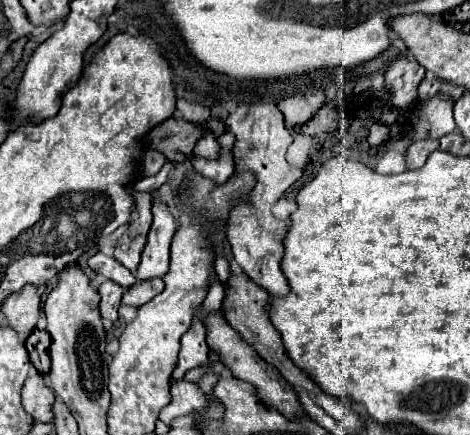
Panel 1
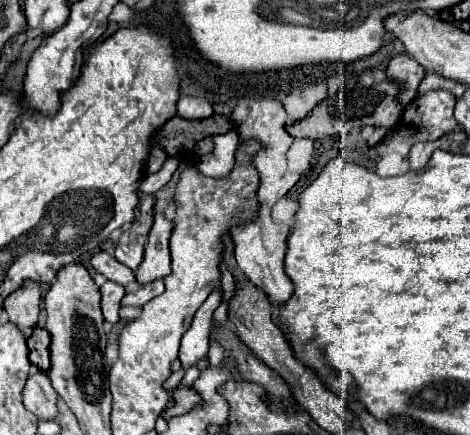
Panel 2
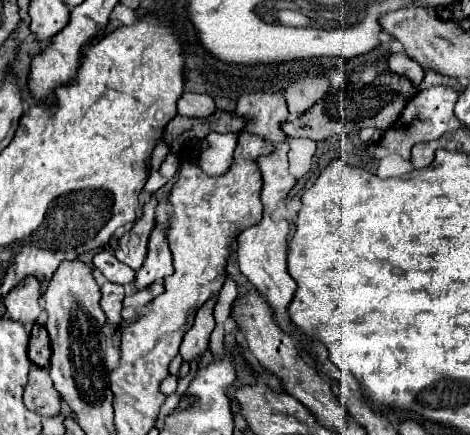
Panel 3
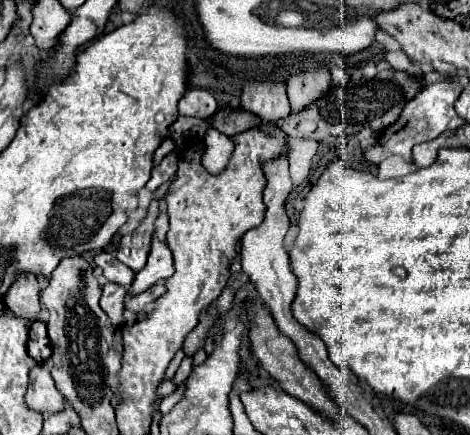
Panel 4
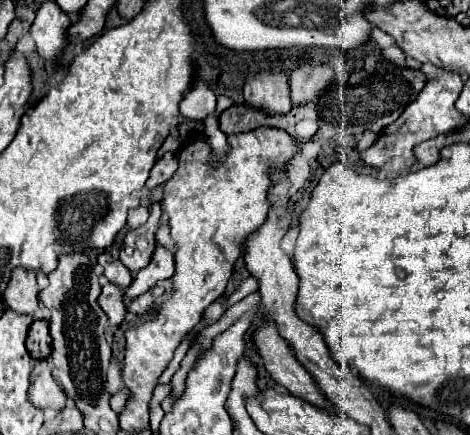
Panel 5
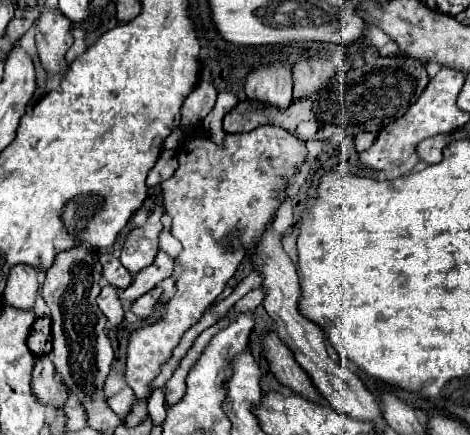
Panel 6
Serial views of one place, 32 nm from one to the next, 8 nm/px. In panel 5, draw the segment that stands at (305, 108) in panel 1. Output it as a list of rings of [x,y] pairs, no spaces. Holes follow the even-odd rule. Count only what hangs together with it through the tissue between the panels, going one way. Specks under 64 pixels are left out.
[[[304,64],[290,74],[290,100],[292,104],[306,104],[316,98],[332,80],[332,68],[328,64]]]

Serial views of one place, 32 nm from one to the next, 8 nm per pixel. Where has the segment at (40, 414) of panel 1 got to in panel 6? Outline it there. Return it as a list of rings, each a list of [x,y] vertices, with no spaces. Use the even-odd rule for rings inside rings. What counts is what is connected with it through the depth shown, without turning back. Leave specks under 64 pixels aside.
[[[48,356],[36,358],[34,372],[32,372],[32,394],[44,406],[62,408],[66,404],[68,392],[64,390],[64,384],[60,384],[60,380],[56,380],[54,364]]]

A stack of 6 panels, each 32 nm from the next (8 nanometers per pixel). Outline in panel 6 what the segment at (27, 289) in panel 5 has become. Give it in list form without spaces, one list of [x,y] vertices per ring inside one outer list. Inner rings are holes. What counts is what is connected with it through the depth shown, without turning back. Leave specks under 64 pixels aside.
[[[28,266],[12,268],[4,300],[16,310],[34,310],[36,294],[38,294],[38,272]]]

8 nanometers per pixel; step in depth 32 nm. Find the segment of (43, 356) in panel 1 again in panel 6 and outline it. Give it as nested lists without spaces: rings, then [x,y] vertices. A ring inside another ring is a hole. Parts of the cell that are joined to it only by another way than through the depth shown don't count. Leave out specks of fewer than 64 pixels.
[[[38,318],[32,324],[32,332],[28,336],[28,348],[34,356],[46,356],[52,350],[52,334],[50,334],[50,318]]]

